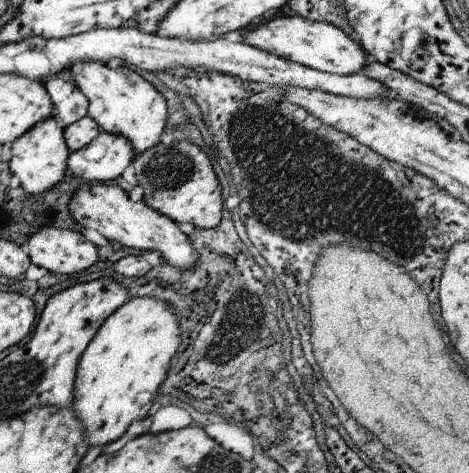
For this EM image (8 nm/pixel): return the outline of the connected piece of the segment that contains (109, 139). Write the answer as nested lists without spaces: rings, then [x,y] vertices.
[[[101,132],[91,146],[83,146],[83,150],[71,152],[71,158],[67,158],[67,170],[73,178],[83,182],[109,182],[117,180],[123,170],[133,164],[133,152],[131,152],[129,140],[123,136],[113,136]]]

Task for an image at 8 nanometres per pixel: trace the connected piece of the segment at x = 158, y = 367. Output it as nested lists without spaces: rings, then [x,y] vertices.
[[[131,298],[127,306],[119,306],[107,322],[103,322],[103,330],[99,330],[99,338],[91,342],[91,350],[83,354],[83,366],[79,366],[79,390],[75,390],[75,402],[71,404],[73,414],[83,418],[81,426],[87,432],[87,438],[91,438],[89,448],[99,452],[101,446],[117,442],[135,420],[143,420],[143,416],[149,412],[149,406],[157,394],[159,384],[167,376],[167,366],[171,356],[177,352],[179,346],[179,326],[173,316],[173,308],[159,298]]]

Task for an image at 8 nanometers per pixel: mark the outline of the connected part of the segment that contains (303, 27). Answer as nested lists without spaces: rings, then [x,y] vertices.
[[[295,14],[273,18],[273,20],[257,24],[253,30],[249,30],[247,38],[243,36],[241,44],[261,48],[269,54],[275,54],[283,60],[301,64],[305,68],[311,68],[311,70],[317,70],[317,72],[323,72],[323,74],[337,74],[337,76],[361,74],[361,70],[367,66],[367,58],[369,58],[365,54],[365,50],[359,44],[355,44],[339,28],[325,24],[325,22],[305,20],[301,16],[295,16]]]

